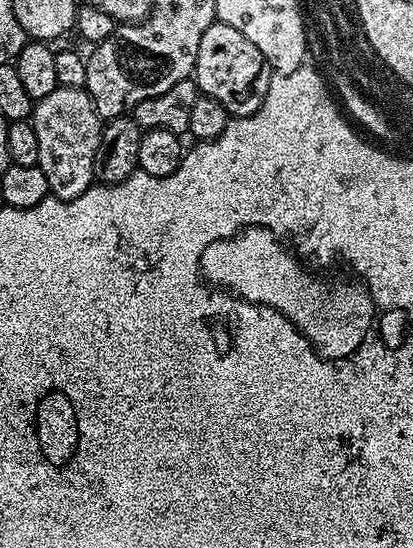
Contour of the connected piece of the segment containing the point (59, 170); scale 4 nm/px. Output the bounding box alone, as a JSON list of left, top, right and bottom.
[29,88,101,200]

